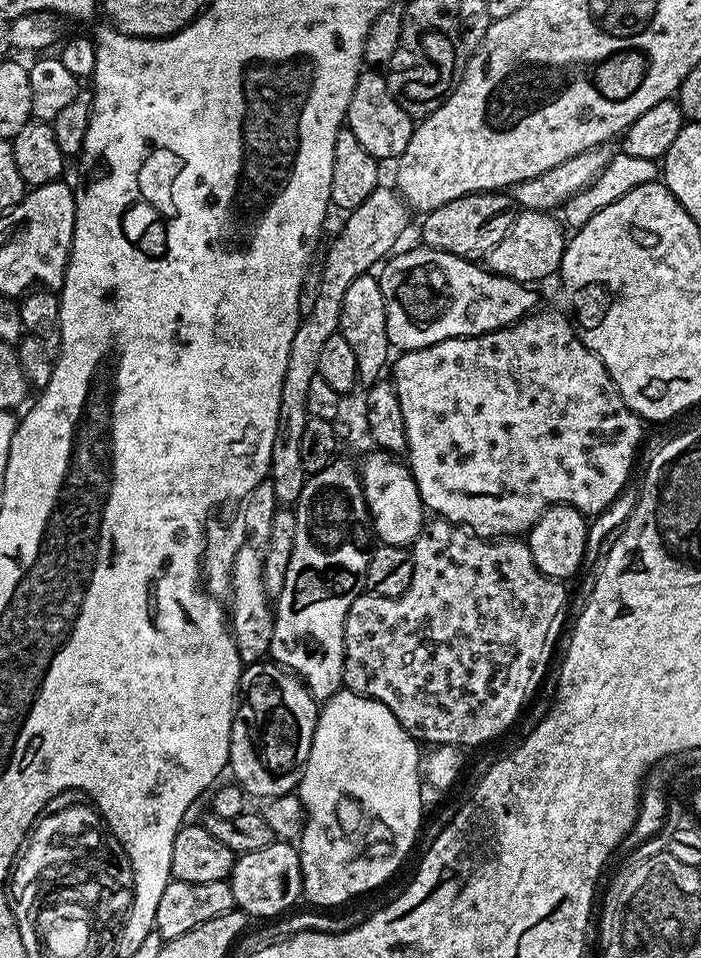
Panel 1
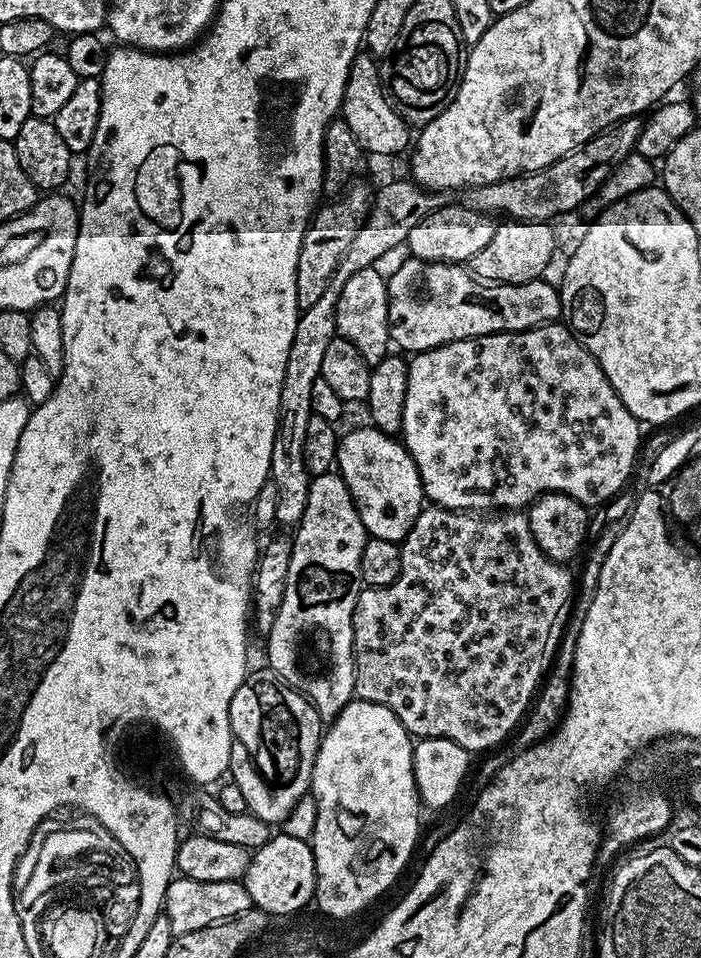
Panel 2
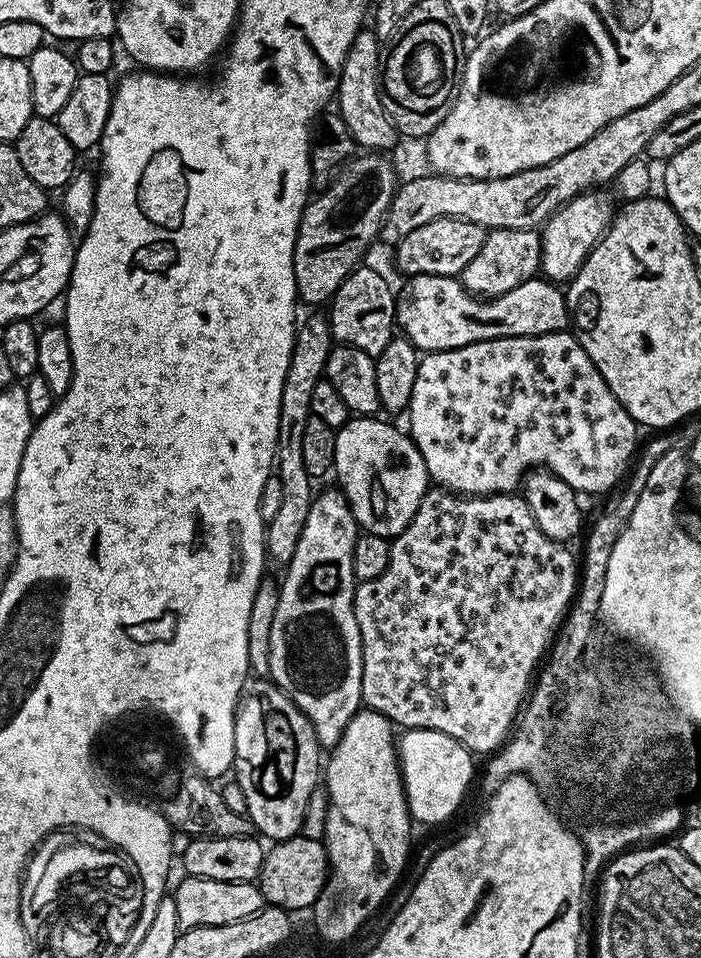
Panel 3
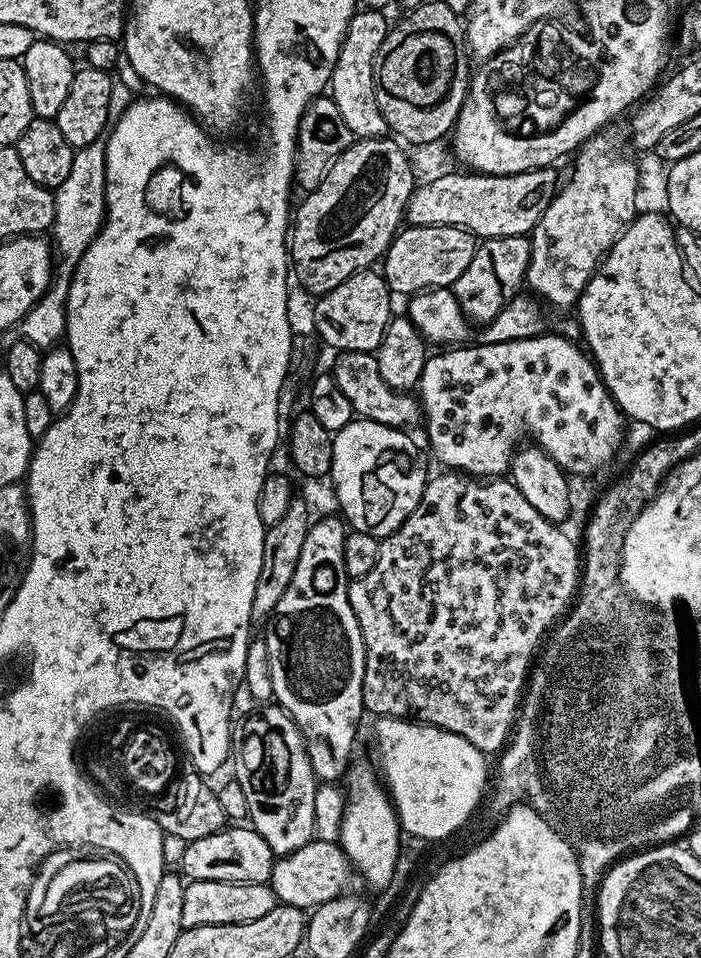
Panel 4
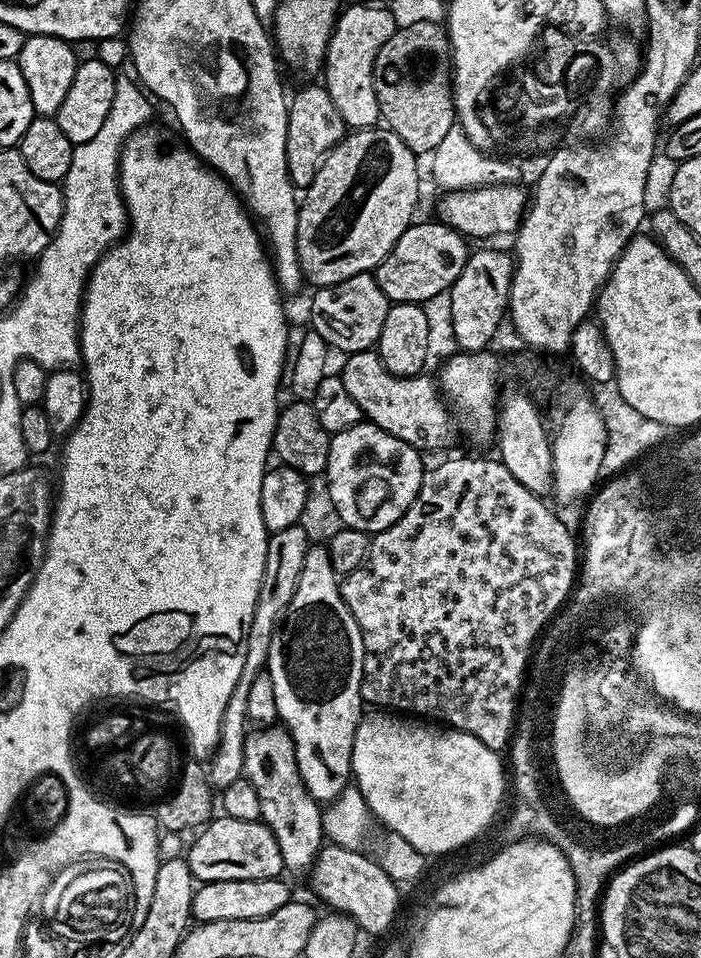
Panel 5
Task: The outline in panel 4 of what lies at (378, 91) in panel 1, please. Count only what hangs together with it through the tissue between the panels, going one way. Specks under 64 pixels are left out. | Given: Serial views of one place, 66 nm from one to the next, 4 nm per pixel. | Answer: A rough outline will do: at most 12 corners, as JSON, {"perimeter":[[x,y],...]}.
{"perimeter":[[352,15],[330,81],[353,137],[384,136],[376,52],[390,20]]}

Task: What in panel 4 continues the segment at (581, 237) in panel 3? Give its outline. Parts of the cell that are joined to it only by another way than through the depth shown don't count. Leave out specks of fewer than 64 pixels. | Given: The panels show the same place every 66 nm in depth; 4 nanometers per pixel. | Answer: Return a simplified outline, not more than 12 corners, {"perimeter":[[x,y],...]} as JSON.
{"perimeter":[[585,140],[530,234],[526,284],[575,305],[638,215],[640,172]]}

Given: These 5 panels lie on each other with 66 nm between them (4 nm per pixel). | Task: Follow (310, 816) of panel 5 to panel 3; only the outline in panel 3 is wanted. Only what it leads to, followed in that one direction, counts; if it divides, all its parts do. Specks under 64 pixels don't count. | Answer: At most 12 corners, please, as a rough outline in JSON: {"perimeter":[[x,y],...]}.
{"perimeter":[[271,679],[236,709],[234,782],[269,841],[322,780],[310,718]]}

